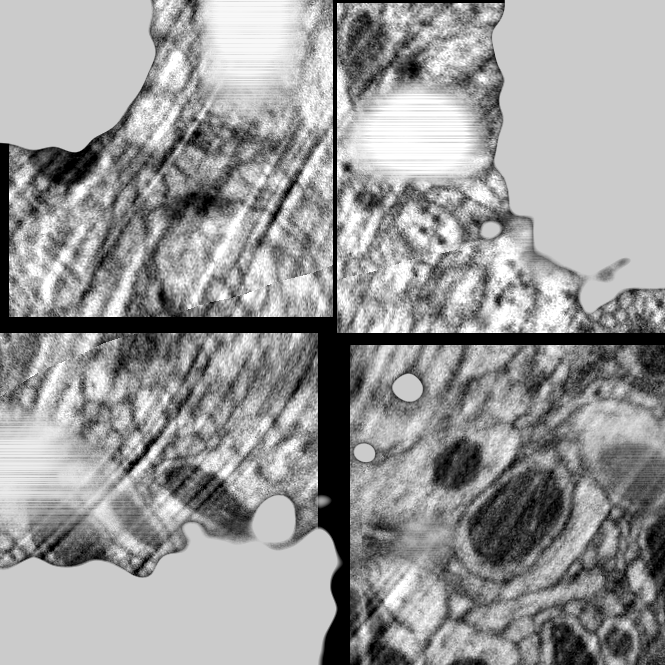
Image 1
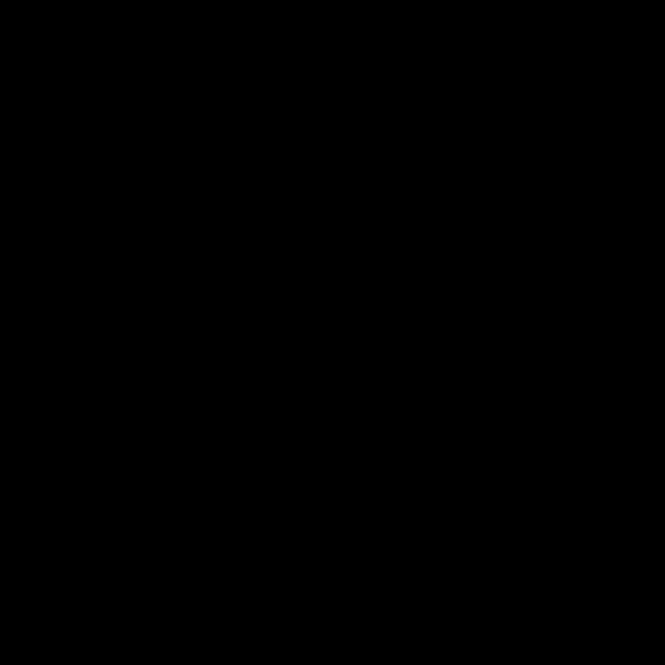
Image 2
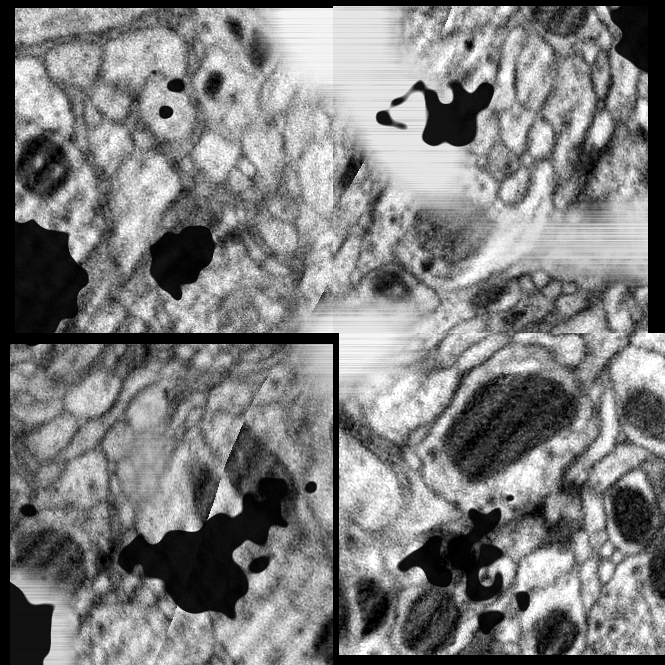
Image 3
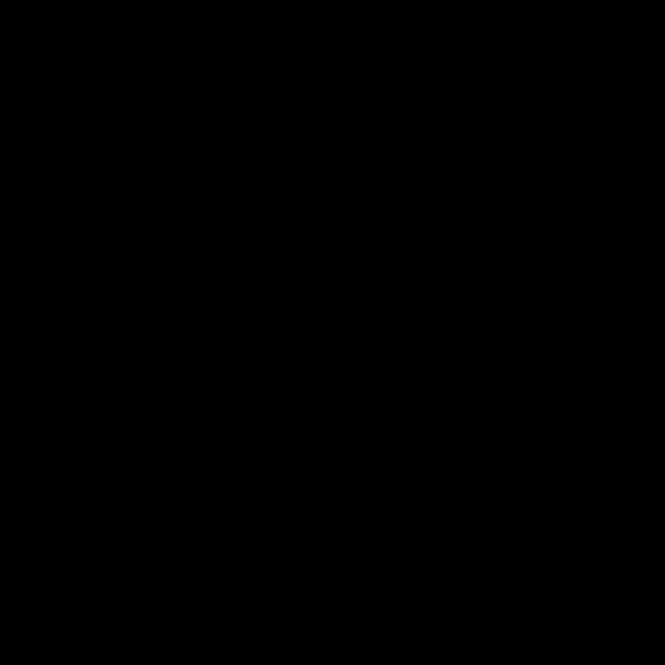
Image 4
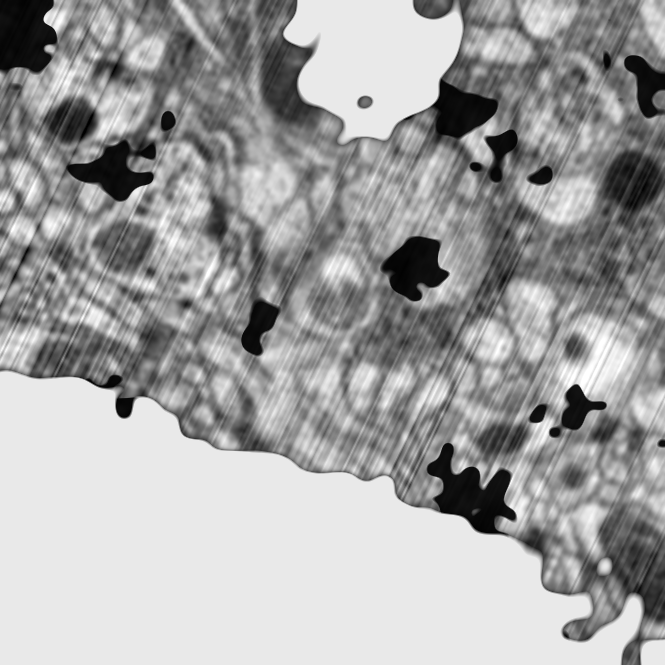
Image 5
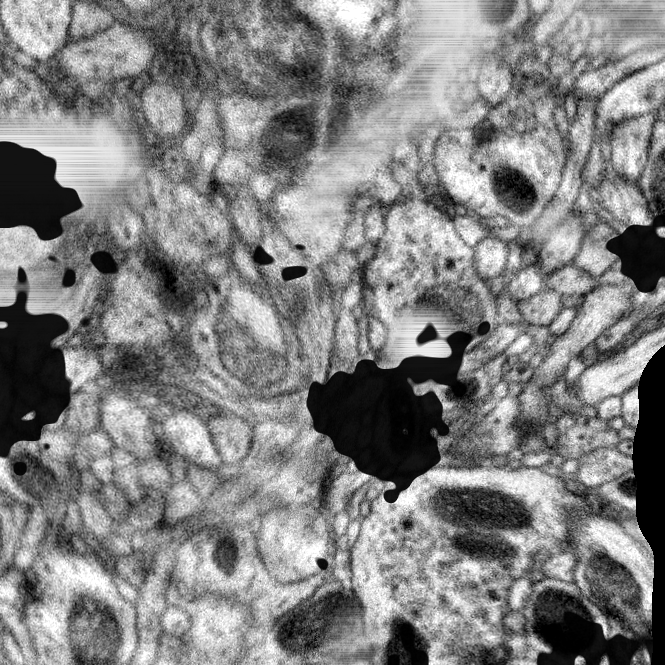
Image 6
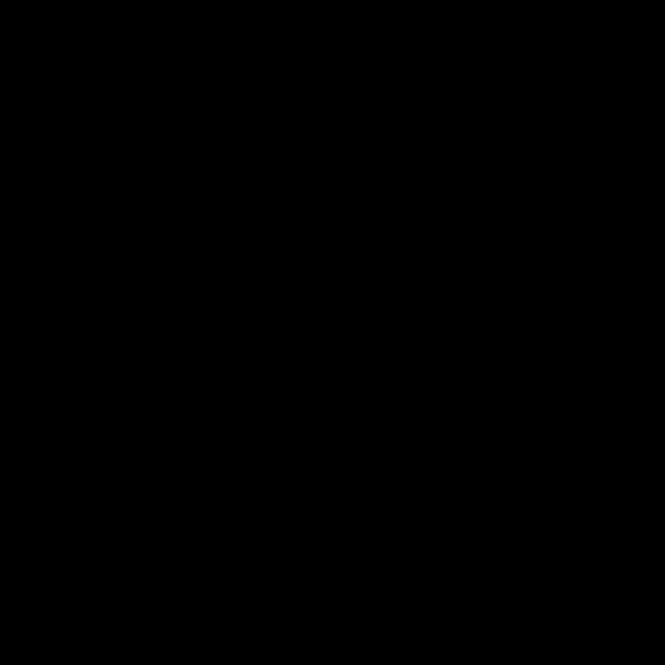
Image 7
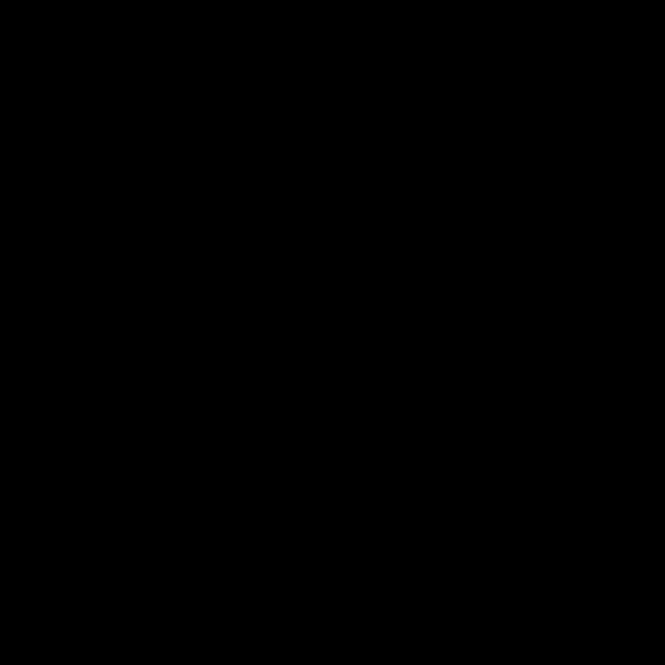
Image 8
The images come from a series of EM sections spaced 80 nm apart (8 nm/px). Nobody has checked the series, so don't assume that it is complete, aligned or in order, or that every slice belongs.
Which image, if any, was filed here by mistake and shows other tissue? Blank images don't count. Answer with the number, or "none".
none

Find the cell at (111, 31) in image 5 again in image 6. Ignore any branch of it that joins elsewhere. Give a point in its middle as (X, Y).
(496, 81)

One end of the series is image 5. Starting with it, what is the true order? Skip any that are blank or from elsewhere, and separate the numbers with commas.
5, 6, 3, 1

